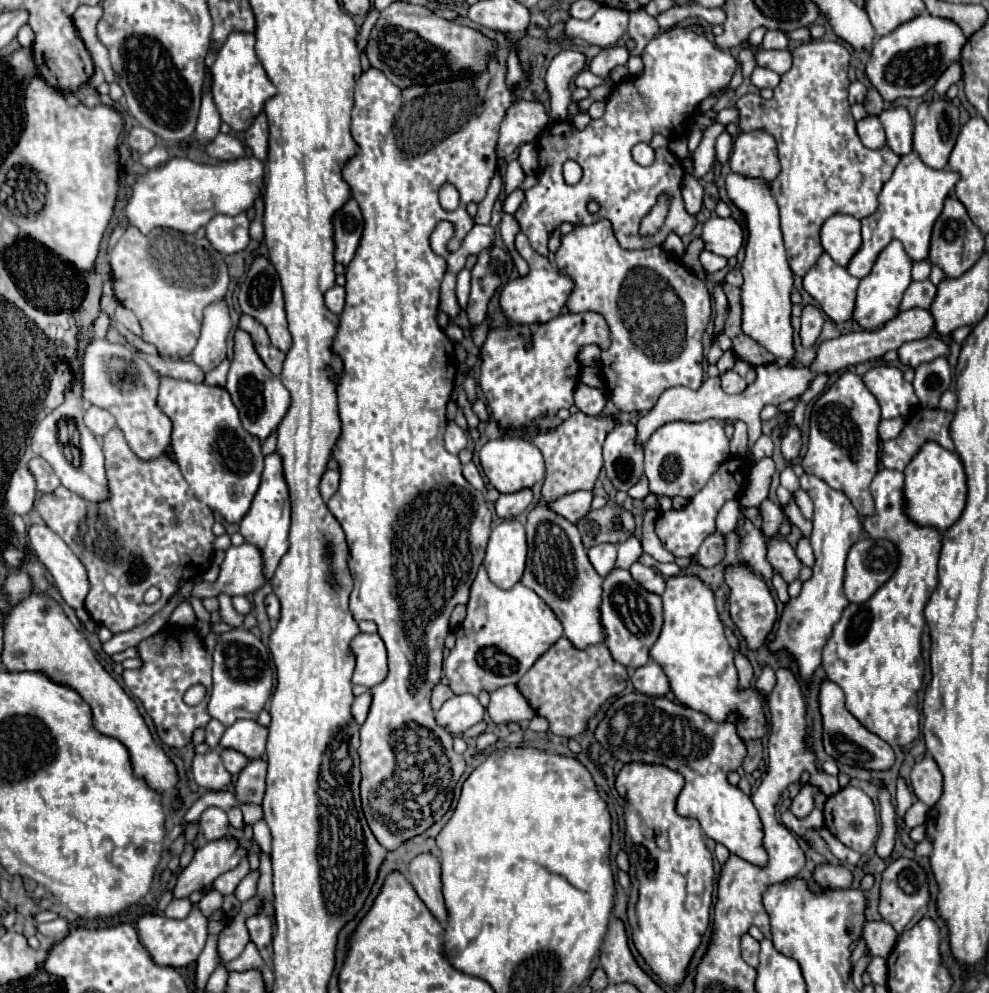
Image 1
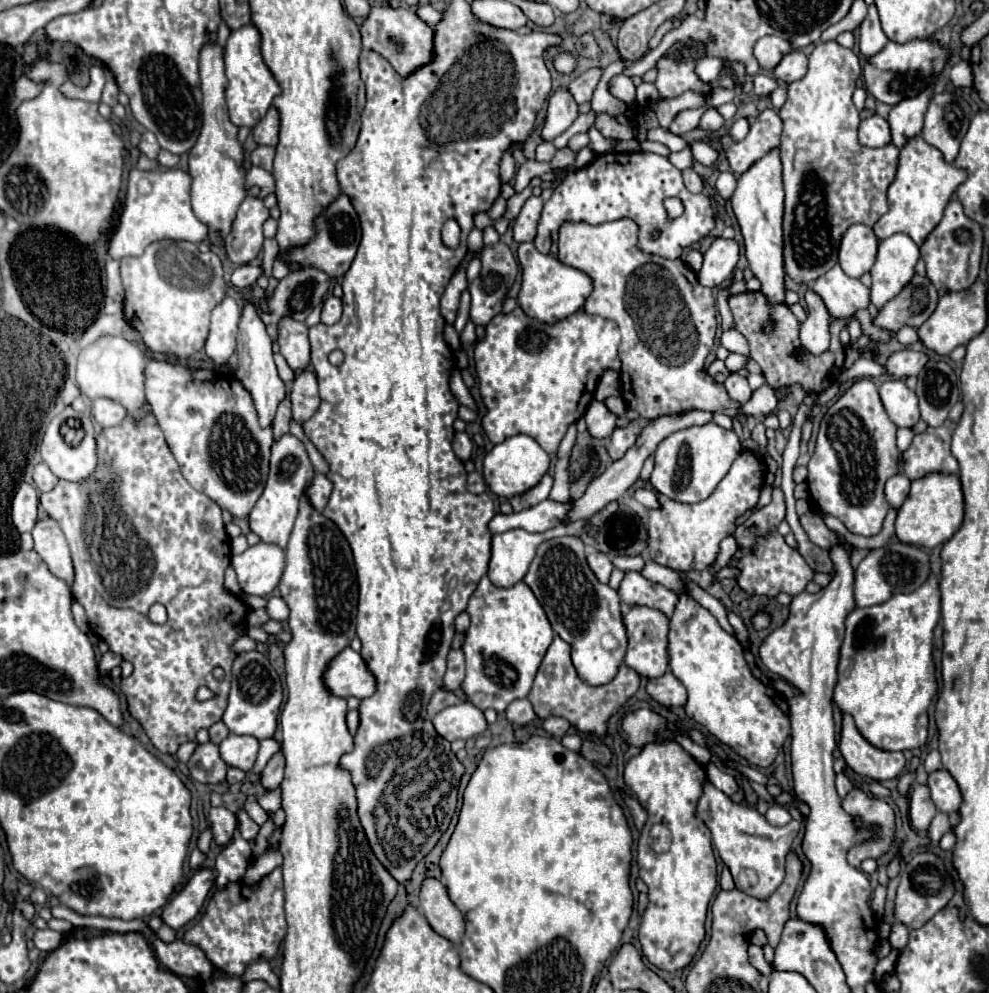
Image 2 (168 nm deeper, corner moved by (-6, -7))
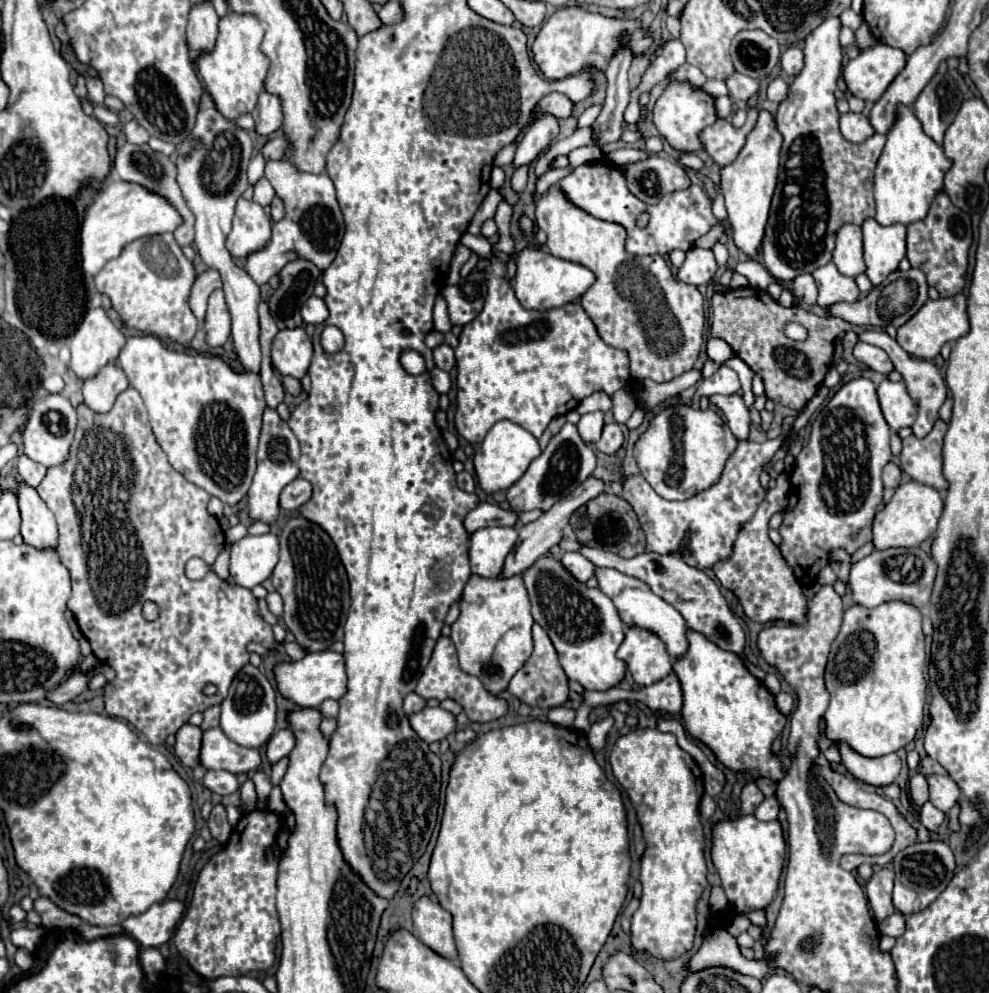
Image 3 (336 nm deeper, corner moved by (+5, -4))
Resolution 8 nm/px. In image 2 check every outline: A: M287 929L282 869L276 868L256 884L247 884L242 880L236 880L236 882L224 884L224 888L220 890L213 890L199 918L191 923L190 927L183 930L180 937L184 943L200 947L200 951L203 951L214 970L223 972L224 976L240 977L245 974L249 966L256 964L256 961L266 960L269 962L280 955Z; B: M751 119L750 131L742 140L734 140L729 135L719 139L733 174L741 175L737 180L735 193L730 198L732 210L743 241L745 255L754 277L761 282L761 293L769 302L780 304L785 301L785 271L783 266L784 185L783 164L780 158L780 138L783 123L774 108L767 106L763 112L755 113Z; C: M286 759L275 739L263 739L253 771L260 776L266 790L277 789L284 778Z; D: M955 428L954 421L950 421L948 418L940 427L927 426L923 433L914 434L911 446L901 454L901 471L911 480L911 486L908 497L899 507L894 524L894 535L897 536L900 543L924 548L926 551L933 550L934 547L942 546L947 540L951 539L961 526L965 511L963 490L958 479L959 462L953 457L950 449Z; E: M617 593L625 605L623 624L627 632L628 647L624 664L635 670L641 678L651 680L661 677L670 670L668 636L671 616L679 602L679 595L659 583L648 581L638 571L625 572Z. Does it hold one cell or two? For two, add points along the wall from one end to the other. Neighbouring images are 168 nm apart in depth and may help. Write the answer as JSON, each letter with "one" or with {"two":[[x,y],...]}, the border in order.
{"A":"one","B":{"two":[[779,148],[777,146],[771,148],[741,175]]},"C":{"two":[[279,750],[268,759],[260,775]]},"D":{"two":[[957,475],[931,472],[920,478],[914,478],[911,481]]},"E":{"two":[[625,606],[646,605],[650,608],[658,609],[669,620]]}}

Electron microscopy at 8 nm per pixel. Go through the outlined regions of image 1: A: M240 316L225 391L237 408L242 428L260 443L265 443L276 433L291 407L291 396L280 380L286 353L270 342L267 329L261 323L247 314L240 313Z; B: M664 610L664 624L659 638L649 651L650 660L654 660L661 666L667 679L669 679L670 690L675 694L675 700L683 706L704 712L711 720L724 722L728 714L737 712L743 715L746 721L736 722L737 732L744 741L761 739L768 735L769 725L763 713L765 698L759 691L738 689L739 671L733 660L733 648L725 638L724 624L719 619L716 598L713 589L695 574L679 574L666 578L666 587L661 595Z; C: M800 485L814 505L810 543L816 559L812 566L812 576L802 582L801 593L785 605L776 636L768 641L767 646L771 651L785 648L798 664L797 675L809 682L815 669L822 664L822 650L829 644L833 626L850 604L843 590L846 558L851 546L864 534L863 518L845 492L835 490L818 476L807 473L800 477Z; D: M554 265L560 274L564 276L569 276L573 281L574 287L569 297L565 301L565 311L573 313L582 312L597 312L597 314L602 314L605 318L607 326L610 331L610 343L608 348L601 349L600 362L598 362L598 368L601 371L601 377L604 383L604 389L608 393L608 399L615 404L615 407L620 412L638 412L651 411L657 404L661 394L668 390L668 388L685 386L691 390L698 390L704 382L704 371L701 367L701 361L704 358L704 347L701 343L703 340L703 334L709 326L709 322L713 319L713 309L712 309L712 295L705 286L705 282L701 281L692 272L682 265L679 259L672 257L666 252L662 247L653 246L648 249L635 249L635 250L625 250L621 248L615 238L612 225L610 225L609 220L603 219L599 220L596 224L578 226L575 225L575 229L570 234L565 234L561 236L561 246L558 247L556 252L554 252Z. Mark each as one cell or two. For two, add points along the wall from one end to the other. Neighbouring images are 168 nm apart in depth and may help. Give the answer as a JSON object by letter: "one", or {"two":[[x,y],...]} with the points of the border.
{"A":{"two":[[238,329],[243,330],[249,336],[260,360],[279,377]]},"B":"one","C":"one","D":"one"}

